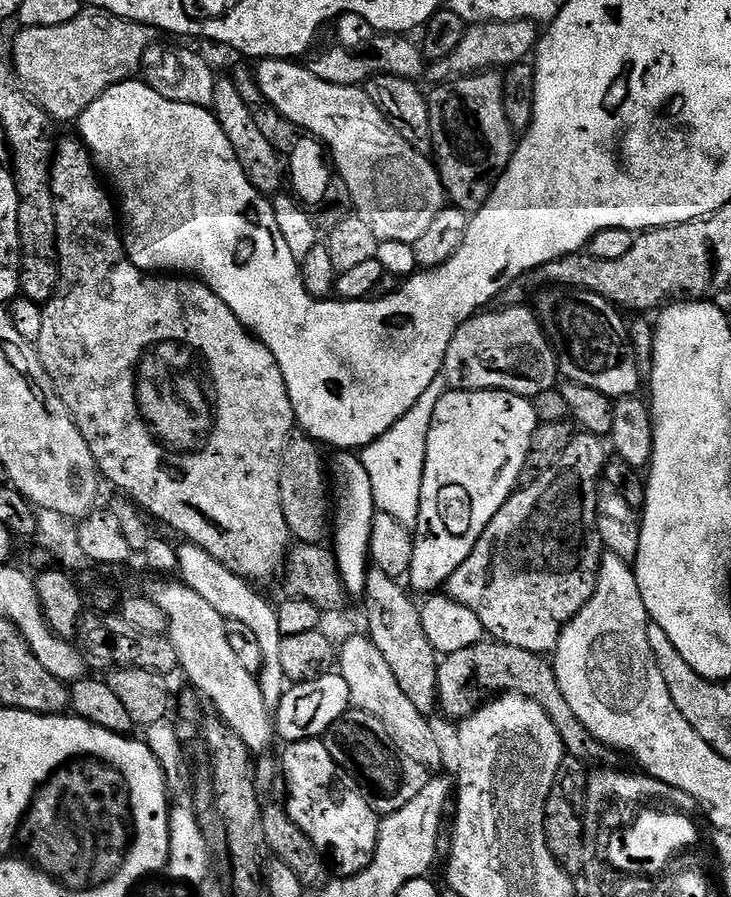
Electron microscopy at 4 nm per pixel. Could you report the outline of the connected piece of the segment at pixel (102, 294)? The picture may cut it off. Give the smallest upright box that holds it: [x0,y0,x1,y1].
[35,139,297,582]

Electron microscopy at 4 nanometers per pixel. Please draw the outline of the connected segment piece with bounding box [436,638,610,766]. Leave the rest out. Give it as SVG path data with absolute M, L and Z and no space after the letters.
M485 638L474 646L466 646L466 650L458 650L458 654L450 654L440 660L440 669L436 675L436 699L439 711L445 712L453 722L459 722L465 716L472 715L482 703L480 692L488 694L503 694L517 692L534 702L538 702L550 714L554 726L564 743L567 755L578 758L592 766L604 766L610 756L610 750L605 744L595 740L578 722L574 710L562 698L562 690L558 686L556 669L548 664L539 652L522 650L518 646L499 643L491 638Z

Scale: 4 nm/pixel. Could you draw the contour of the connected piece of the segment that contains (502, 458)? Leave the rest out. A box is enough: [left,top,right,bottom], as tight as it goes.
[407,390,537,593]

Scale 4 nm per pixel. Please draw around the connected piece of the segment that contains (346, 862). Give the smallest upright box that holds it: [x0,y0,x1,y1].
[282,739,381,877]

